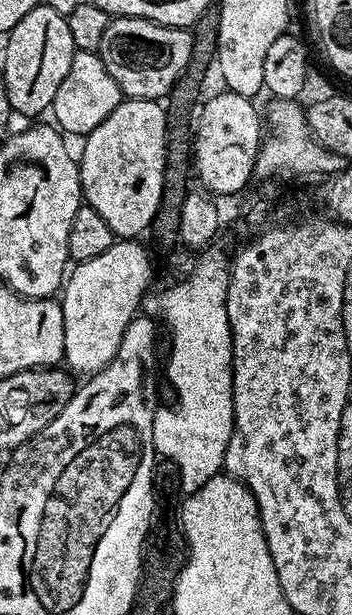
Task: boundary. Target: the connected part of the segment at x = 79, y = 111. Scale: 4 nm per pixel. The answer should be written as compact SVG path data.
M76 51L73 65L69 65L69 73L65 73L65 81L61 81L57 97L53 97L49 111L50 114L55 114L54 122L68 136L85 137L90 131L97 129L97 125L101 125L101 121L105 121L105 117L109 117L109 113L113 113L113 109L117 109L124 98L123 90L117 85L117 81L113 81L112 74L109 69L105 69L98 53Z

